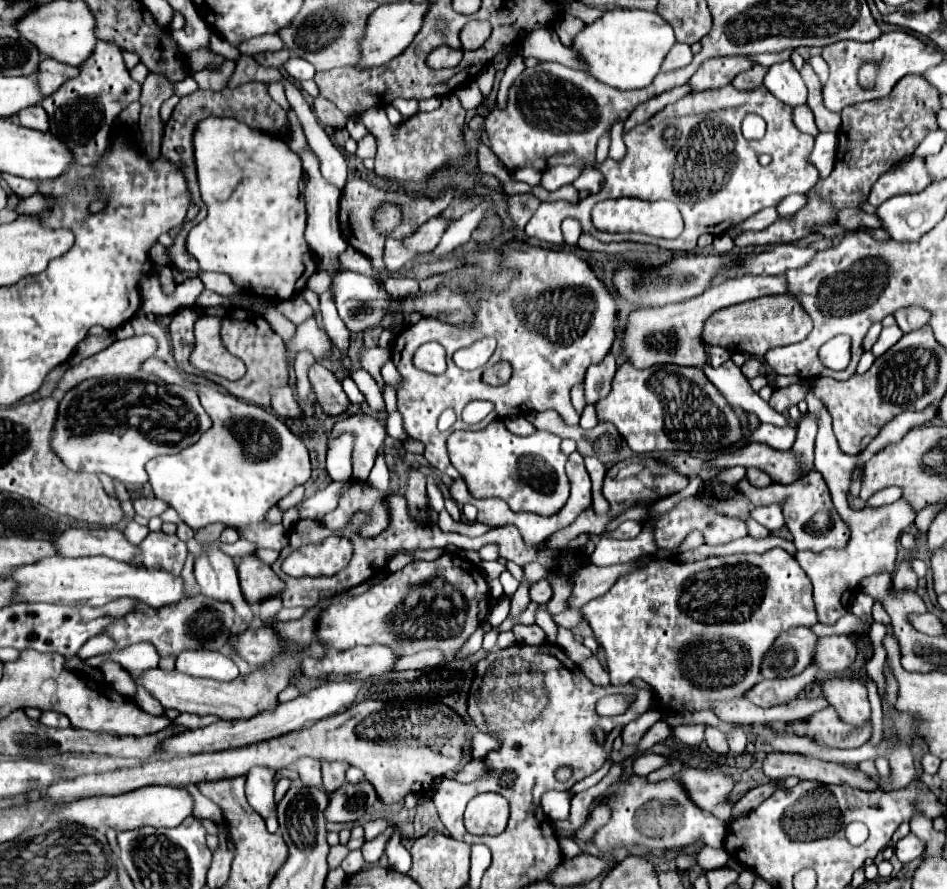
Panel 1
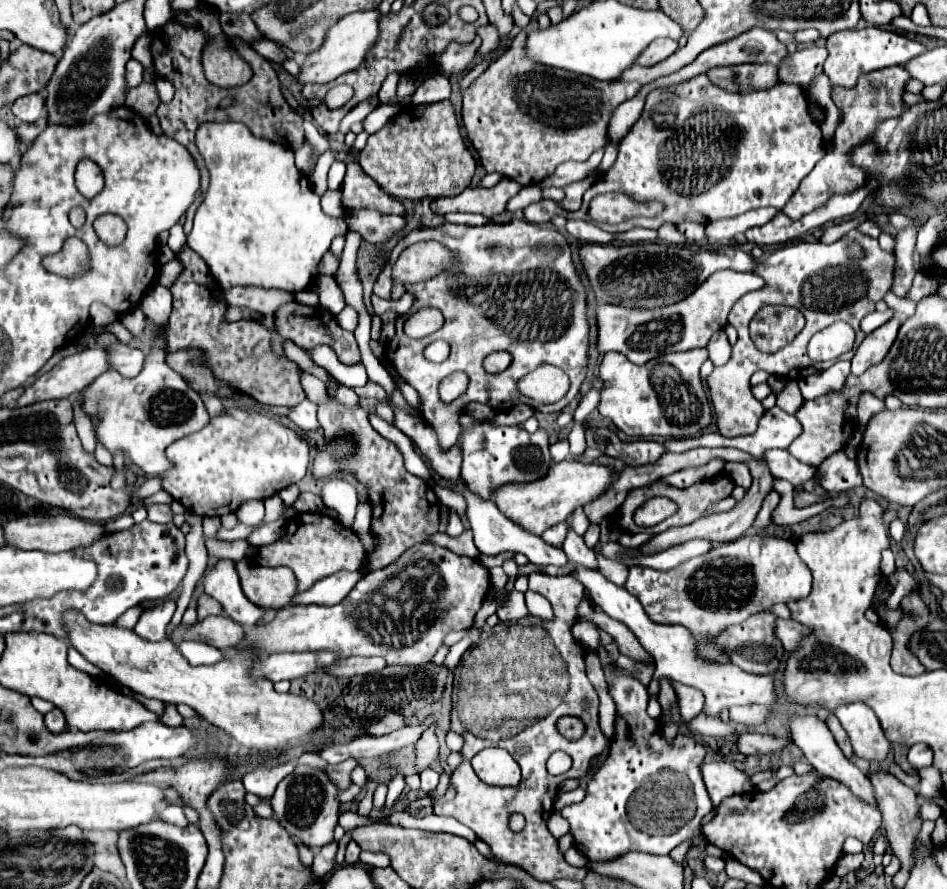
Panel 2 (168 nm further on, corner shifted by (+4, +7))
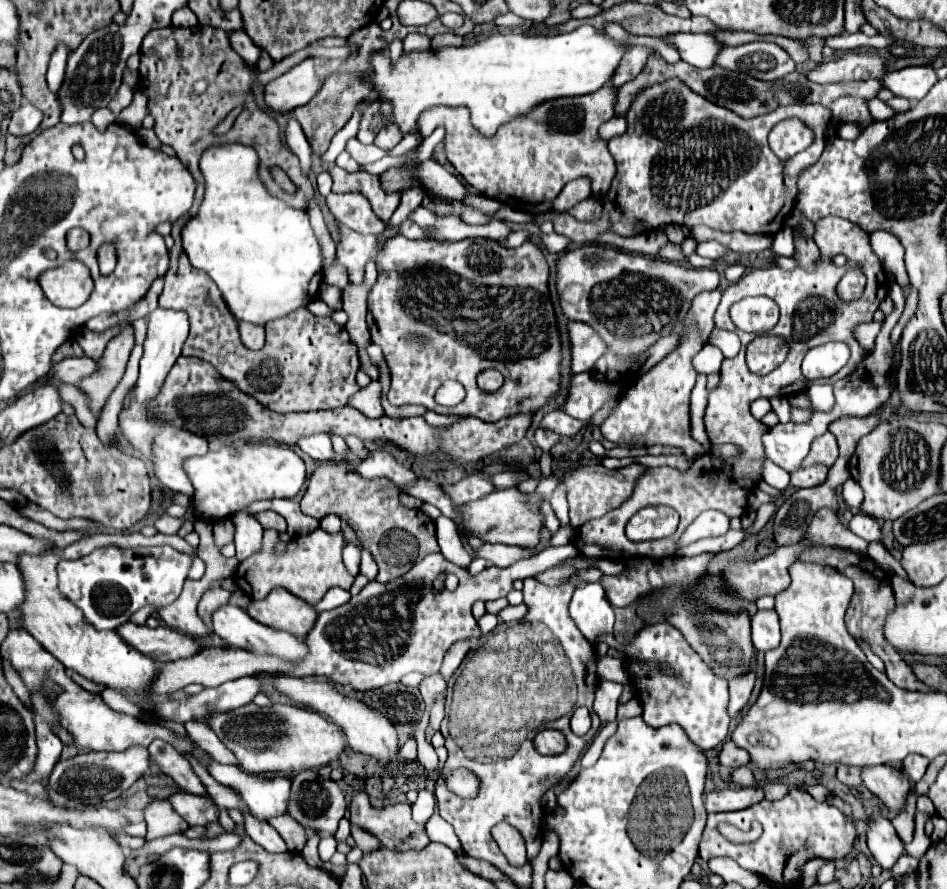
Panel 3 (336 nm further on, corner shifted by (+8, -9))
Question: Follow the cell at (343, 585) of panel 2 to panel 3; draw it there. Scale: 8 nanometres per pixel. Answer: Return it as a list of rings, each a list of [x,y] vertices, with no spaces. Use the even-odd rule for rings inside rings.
[[[331,588],[323,598],[321,602],[315,606],[317,612],[323,612],[323,610],[333,610],[337,606],[343,606],[345,602],[349,602],[351,594],[347,590],[341,590],[341,588]]]

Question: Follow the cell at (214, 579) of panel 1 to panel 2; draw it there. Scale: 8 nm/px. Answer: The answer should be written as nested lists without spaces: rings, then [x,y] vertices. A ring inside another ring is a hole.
[[[217,560],[215,566],[205,570],[201,582],[203,592],[215,598],[225,614],[245,628],[251,628],[259,618],[263,618],[265,612],[245,598],[233,560]]]

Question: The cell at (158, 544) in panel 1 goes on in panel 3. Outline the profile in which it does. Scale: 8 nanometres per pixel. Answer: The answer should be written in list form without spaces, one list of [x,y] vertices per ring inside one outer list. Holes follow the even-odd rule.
[[[137,546],[137,548],[127,548],[127,550],[119,550],[119,548],[97,548],[91,554],[79,558],[79,560],[61,560],[57,566],[59,572],[59,588],[65,594],[65,598],[69,598],[77,608],[83,610],[85,620],[89,624],[93,624],[99,630],[115,630],[117,626],[121,626],[123,622],[127,622],[131,618],[131,614],[135,614],[141,606],[151,604],[155,610],[159,606],[171,604],[183,588],[183,582],[189,574],[191,562],[197,556],[197,550],[193,550],[191,554],[183,554],[177,552],[171,546]]]

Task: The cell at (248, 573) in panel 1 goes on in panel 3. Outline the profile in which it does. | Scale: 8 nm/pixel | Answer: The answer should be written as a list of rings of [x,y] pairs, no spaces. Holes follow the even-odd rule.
[[[285,588],[269,592],[265,600],[253,600],[247,608],[247,614],[261,624],[285,630],[297,638],[307,636],[317,620],[315,608],[305,604],[305,600],[297,600],[297,596],[289,596]]]

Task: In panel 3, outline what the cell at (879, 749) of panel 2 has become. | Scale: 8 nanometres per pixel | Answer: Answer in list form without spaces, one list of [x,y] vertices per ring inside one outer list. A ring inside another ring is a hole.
[[[891,764],[863,768],[863,784],[891,810],[901,812],[907,804],[907,796],[913,792],[909,778]]]

